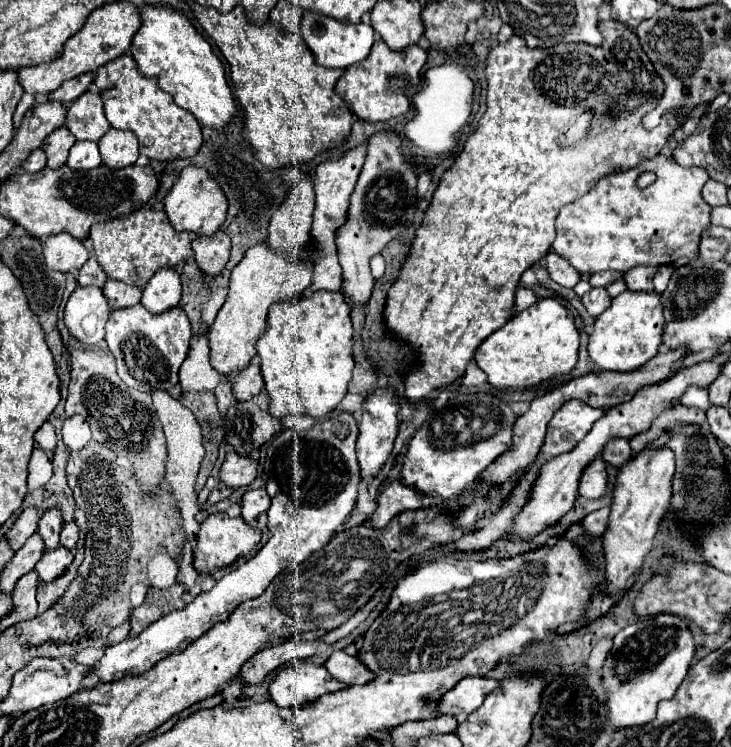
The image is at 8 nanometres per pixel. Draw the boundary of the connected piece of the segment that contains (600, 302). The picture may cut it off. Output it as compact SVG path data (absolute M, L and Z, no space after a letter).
M592 288L588 294L582 296L582 304L594 318L600 316L610 306L610 302L612 302L612 298L606 292L606 288Z

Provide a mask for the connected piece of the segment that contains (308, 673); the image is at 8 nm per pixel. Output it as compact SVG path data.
M304 662L280 670L268 692L270 700L278 706L300 708L312 700L318 700L324 692L336 692L340 688L344 688L344 684L334 680L324 666Z

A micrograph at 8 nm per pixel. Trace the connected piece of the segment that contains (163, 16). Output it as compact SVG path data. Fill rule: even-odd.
M142 6L140 10L144 22L142 22L142 28L138 30L138 34L134 36L132 40L132 56L140 68L140 72L144 76L150 76L150 78L158 78L158 84L162 90L170 92L174 96L174 102L180 106L180 108L186 108L190 110L196 120L202 124L202 126L208 126L208 128L214 128L214 130L224 130L234 118L236 118L236 100L234 100L234 94L228 86L228 80L226 80L226 70L224 70L224 64L220 62L220 58L212 52L212 46L204 40L204 36L192 26L192 22L178 10L174 8L168 8L168 6Z

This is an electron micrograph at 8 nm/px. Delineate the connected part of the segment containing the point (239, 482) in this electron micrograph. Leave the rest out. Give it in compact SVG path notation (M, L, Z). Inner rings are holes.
M228 452L226 460L220 468L220 480L226 482L230 488L248 486L256 478L258 462L250 456L240 456L236 452Z

